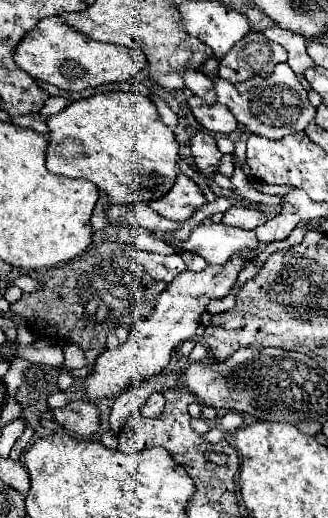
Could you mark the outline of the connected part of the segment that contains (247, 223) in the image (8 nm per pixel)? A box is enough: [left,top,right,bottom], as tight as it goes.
[222,206,266,230]

